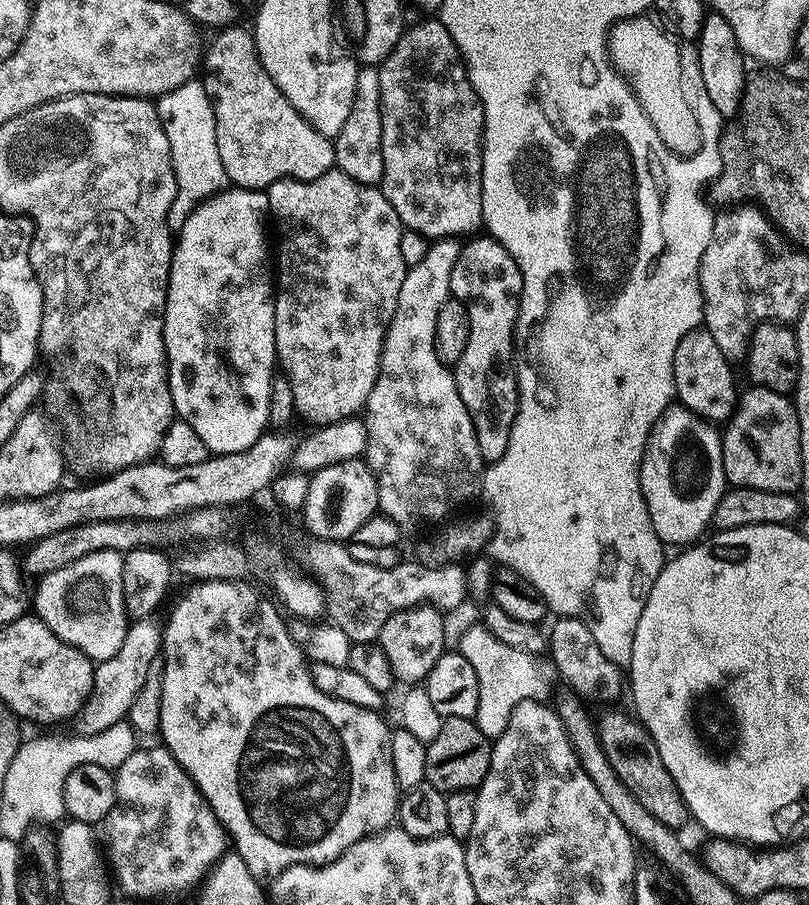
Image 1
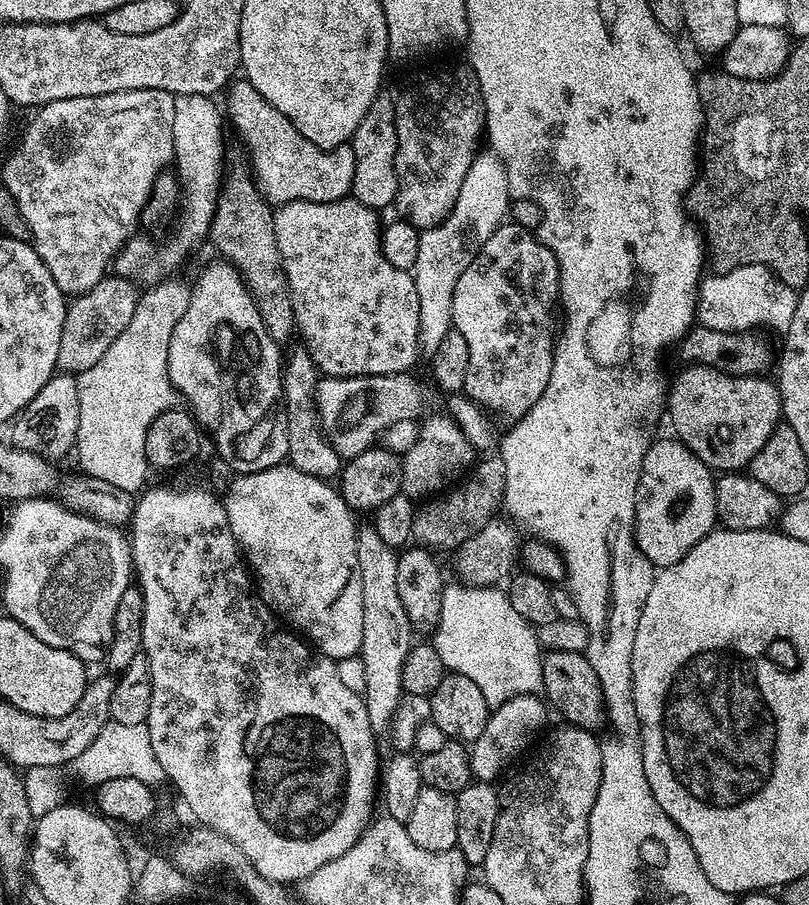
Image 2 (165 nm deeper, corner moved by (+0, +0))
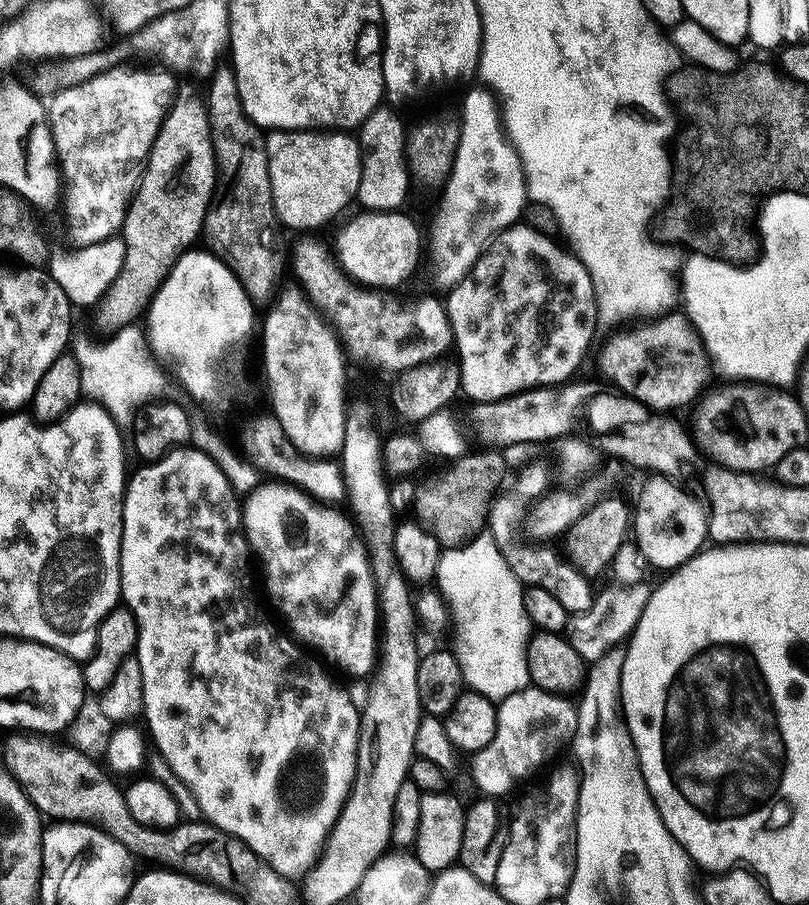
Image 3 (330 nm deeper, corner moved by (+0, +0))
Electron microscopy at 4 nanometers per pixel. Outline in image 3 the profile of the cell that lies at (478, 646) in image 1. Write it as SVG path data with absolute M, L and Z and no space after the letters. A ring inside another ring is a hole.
M485 530L473 540L463 544L461 548L443 549L436 567L434 584L450 605L451 611L453 608L457 618L460 619L460 640L464 644L454 648L454 655L464 674L465 685L471 691L482 694L493 702L502 701L508 695L529 687L526 654L528 641L534 629L532 623L528 621L524 605L525 585L521 584L520 579L509 570L506 558L498 550L492 533Z

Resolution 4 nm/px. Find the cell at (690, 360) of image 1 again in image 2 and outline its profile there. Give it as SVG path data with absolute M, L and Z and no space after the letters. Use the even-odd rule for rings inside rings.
M688 364L676 376L676 381L671 381L670 387L666 392L666 416L672 419L672 428L674 431L675 439L680 443L685 444L686 447L695 454L695 456L702 461L702 463L715 470L717 473L723 474L726 472L734 472L737 470L744 470L751 465L754 454L758 454L758 450L762 450L762 446L766 446L766 442L770 438L770 434L778 427L782 420L782 405L780 402L780 390L775 383L772 384L763 375L758 376L735 376L729 372L724 372L721 368L711 368L705 364Z

